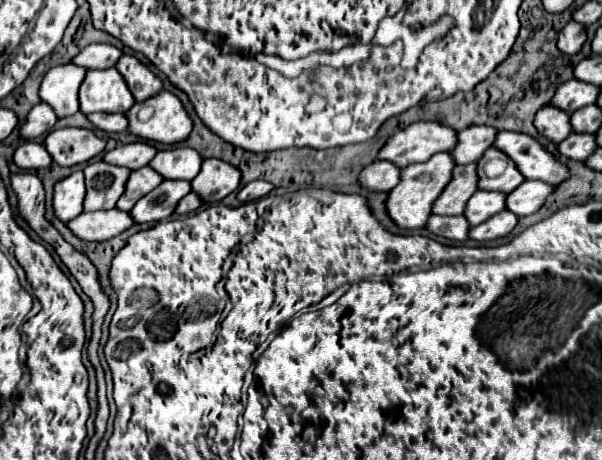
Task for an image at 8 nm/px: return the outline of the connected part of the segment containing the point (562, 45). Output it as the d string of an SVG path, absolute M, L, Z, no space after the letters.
M569 22L561 32L559 32L559 40L557 40L557 48L563 52L563 54L577 54L581 50L585 42L585 30L583 26L579 26L577 22Z

